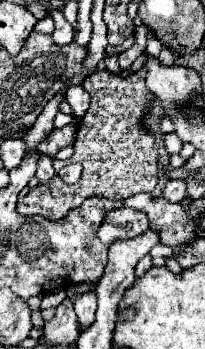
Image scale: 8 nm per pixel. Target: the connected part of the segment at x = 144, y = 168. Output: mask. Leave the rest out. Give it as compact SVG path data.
M141 68L133 76L113 76L107 70L97 70L87 76L83 88L91 94L91 106L87 114L79 120L79 130L75 138L75 154L61 162L53 160L55 170L61 170L67 164L81 162L83 176L75 186L67 186L59 176L53 176L49 184L39 184L29 190L23 200L17 202L17 212L23 216L41 214L47 220L61 220L71 208L83 204L83 200L91 196L103 196L113 200L125 200L141 192L153 192L157 184L157 144L155 136L147 132L143 126L143 118L147 116L151 102L155 96L145 86L147 70Z

